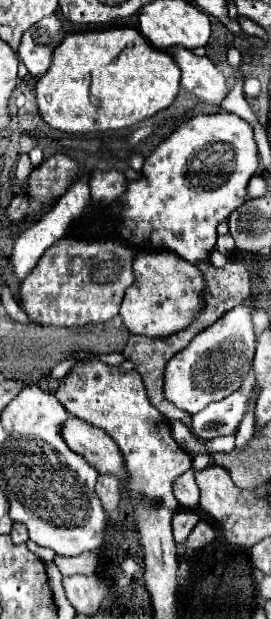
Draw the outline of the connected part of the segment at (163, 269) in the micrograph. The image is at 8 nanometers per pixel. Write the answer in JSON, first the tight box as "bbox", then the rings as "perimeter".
{"bbox":[120,252,204,338],"perimeter":[[[138,252],[134,256],[134,284],[126,290],[120,316],[130,334],[148,338],[168,338],[188,328],[202,312],[204,278],[196,266],[184,264],[172,252]]]}

